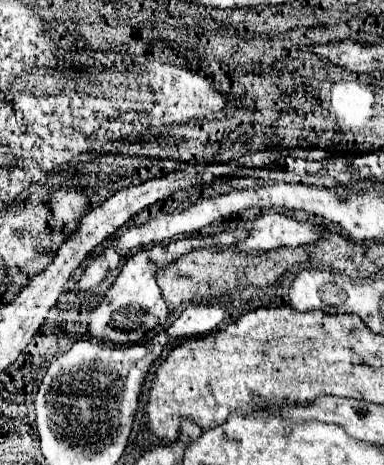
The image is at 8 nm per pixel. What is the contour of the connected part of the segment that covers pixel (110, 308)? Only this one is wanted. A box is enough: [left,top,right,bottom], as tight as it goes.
[89,229,239,345]

